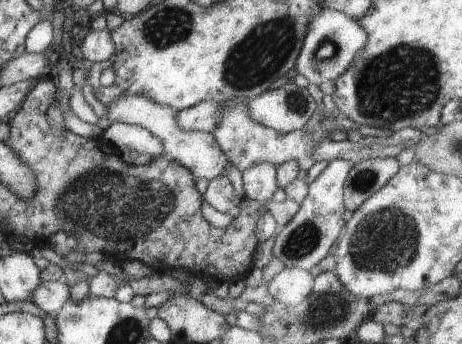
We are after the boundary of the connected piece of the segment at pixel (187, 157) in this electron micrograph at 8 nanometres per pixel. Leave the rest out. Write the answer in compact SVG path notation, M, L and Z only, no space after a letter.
M124 92L116 96L108 105L104 105L106 119L146 129L161 142L163 154L182 168L188 169L195 179L204 178L210 181L219 176L226 176L224 170L230 163L213 138L213 133L182 130L177 121L179 112L176 109L155 103L154 100L133 92Z

